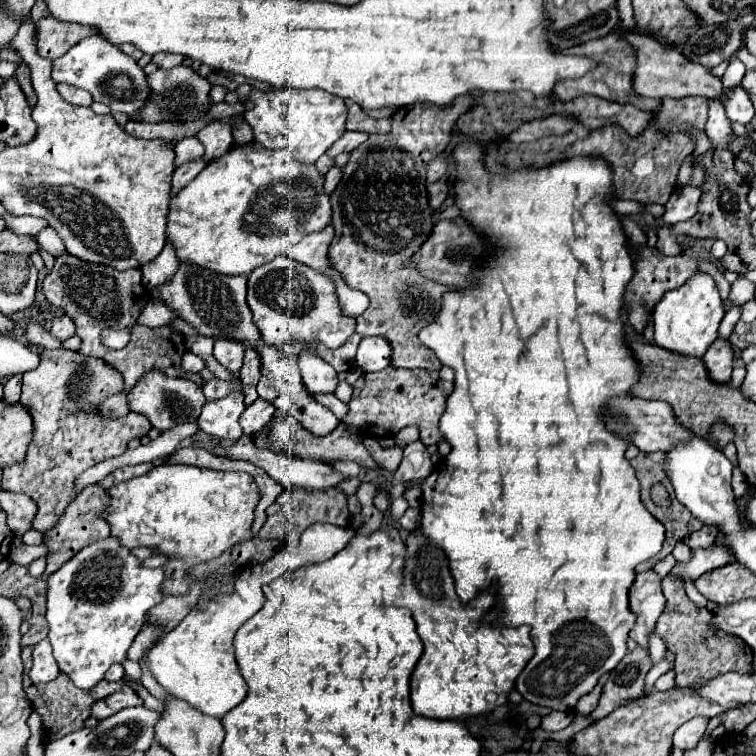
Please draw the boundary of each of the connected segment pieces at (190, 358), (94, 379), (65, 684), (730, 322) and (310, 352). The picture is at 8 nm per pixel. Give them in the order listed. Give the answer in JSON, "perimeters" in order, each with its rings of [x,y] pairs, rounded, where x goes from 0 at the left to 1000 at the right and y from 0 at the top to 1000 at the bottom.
{"perimeters":[[[[245,467],[242,470],[242,480],[239,480],[239,485],[247,491],[247,493],[261,493],[261,491],[266,491],[266,488],[271,488],[271,480],[269,480],[269,475],[266,472],[261,472],[258,467]]],[[[60,464],[52,485],[30,496],[30,520],[28,530],[36,544],[41,544],[41,554],[46,560],[41,591],[36,591],[36,602],[30,610],[7,618],[4,620],[4,639],[1,644],[15,652],[30,652],[38,655],[49,665],[49,681],[44,687],[46,702],[65,702],[75,687],[83,681],[89,668],[97,663],[97,639],[99,634],[115,620],[115,615],[128,615],[144,604],[163,602],[168,597],[168,586],[176,578],[189,578],[200,567],[200,560],[194,552],[184,546],[171,546],[157,554],[136,554],[134,549],[118,544],[118,538],[128,538],[136,528],[142,528],[149,520],[163,517],[163,501],[160,493],[147,488],[139,478],[131,475],[115,475],[99,464]]],[[[78,893],[73,901],[67,903],[60,903],[60,906],[41,906],[33,911],[44,938],[54,946],[54,959],[60,964],[60,978],[57,978],[57,985],[67,983],[70,978],[81,975],[81,972],[91,972],[97,967],[104,967],[110,964],[112,959],[112,951],[120,946],[120,933],[126,927],[134,927],[144,919],[149,919],[152,914],[157,914],[163,906],[163,901],[155,901],[155,903],[144,903],[144,901],[134,901],[128,903],[123,911],[118,914],[110,914],[110,911],[102,911],[91,898],[89,893]]],[[[970,406],[970,409],[964,409],[964,411],[959,414],[959,419],[956,419],[956,425],[954,425],[954,433],[951,433],[951,446],[954,446],[954,448],[964,451],[964,443],[970,440],[978,419],[980,419],[980,406]]],[[[417,456],[393,467],[390,480],[396,485],[401,509],[411,520],[440,520],[446,512],[446,491],[430,480],[422,470]]]]}

